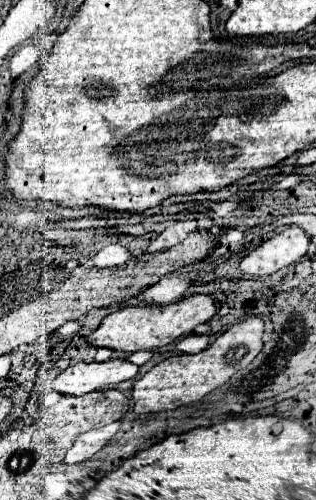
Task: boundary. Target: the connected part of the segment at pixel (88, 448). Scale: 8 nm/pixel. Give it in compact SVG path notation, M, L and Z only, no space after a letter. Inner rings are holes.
M115 421L115 423L109 423L109 425L101 427L101 429L81 433L77 437L77 441L73 443L73 447L67 451L63 463L75 465L75 463L81 463L85 459L91 459L119 431L119 427L121 427L121 423Z

